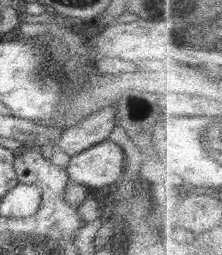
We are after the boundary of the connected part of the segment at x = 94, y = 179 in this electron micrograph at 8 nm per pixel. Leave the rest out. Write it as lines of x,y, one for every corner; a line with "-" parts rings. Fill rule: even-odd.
107,139
71,156
65,169
71,181
89,189
98,189
120,183
128,169
124,164
125,157
121,147

